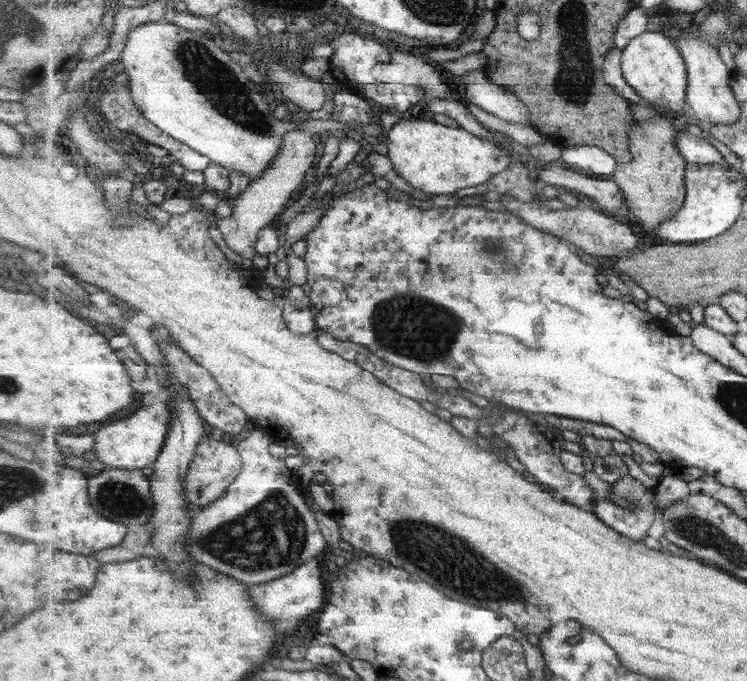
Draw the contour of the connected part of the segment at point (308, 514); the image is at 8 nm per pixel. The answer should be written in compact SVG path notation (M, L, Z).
M256 427L237 444L243 457L241 474L223 498L194 514L194 524L186 536L186 549L198 562L249 585L281 578L312 558L319 558L319 554L327 556L327 547L333 546L327 542L327 538L323 538L323 526L319 526L319 518L315 518L311 502L307 502L306 486L301 484L299 469L291 469L287 467L285 459L271 456L269 444L273 441L271 433Z

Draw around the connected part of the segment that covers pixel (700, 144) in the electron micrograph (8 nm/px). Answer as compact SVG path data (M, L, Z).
M687 130L677 133L676 145L688 163L715 164L724 161L721 152L707 139L699 138Z

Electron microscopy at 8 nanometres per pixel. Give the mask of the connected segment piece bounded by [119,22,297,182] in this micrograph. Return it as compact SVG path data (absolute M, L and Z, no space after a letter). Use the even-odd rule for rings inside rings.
M152 22L134 28L119 60L129 78L129 88L138 109L169 136L187 143L197 152L207 155L213 163L227 170L239 171L252 182L263 176L282 152L284 137L297 128L289 117L273 118L273 104L264 98L258 83L247 78L237 64L207 34L191 31L169 22Z

